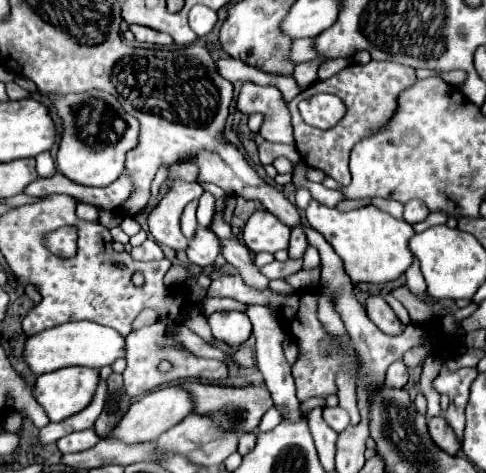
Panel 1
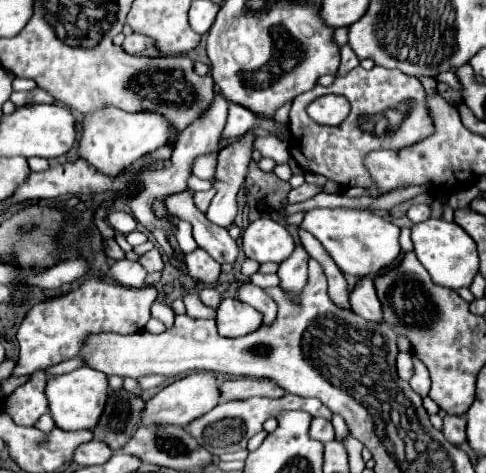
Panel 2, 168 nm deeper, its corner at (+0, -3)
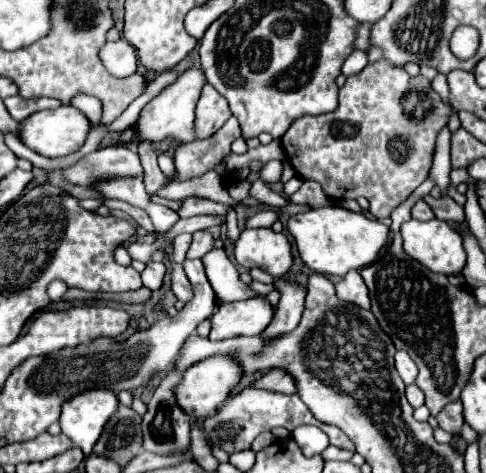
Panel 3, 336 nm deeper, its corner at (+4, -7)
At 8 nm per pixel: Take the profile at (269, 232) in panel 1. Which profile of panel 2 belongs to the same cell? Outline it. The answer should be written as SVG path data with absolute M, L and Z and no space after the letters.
M272 218L254 220L242 234L242 250L256 262L284 262L294 252L294 238Z

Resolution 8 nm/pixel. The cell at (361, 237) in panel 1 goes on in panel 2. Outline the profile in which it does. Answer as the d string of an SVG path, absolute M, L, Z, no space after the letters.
M314 208L304 214L300 222L302 228L312 232L326 252L334 258L336 266L350 276L364 278L364 276L380 276L384 270L394 268L400 258L400 228L394 226L390 220L368 212L368 210L350 210L350 208Z

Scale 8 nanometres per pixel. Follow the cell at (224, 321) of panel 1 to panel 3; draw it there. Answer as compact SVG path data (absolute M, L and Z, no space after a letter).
M264 296L222 304L210 318L210 340L228 340L232 336L258 336L272 322L274 306Z

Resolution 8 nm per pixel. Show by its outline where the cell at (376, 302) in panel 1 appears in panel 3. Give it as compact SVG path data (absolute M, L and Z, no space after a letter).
M348 272L338 284L336 284L336 296L344 302L352 302L360 308L370 308L368 288L360 276L360 272Z

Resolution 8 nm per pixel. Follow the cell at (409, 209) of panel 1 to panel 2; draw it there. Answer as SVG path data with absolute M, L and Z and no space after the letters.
M414 204L414 206L410 206L410 210L408 210L406 216L408 216L414 224L424 222L424 220L430 218L430 206L428 206L428 204Z

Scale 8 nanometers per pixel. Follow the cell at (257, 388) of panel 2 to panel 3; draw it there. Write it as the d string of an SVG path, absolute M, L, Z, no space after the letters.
M274 368L268 374L264 374L260 380L256 380L252 388L264 388L280 394L294 394L296 382L292 380L292 376L288 376L288 372L280 372L280 368Z

